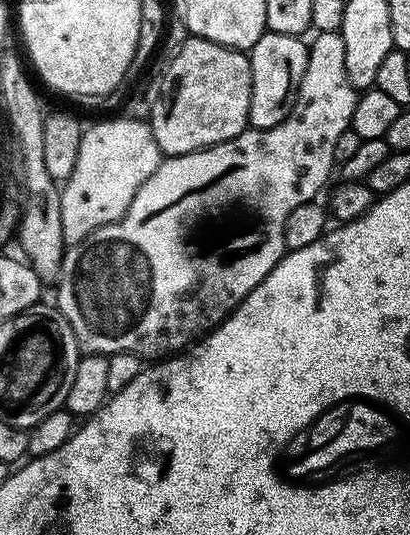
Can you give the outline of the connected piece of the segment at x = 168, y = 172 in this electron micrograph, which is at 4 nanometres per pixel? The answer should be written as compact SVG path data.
M341 32L318 33L315 38L315 41L311 40L308 45L310 54L304 67L304 79L300 79L300 91L296 95L296 103L288 119L284 119L284 123L271 129L247 127L240 135L219 145L210 145L206 149L197 149L195 153L185 153L179 157L167 156L156 167L156 171L148 175L148 183L144 183L144 187L136 191L136 199L132 199L128 211L119 221L100 227L78 245L69 246L62 254L62 271L56 278L56 286L58 285L56 308L66 316L79 346L87 354L131 353L143 359L149 357L165 359L177 354L215 329L266 278L268 271L272 271L272 267L282 262L288 252L284 243L284 219L288 219L288 215L292 215L293 209L300 207L300 203L315 200L319 196L317 193L325 187L330 172L333 169L335 172L336 139L340 139L340 135L344 135L344 131L350 128L352 111L356 111L358 102L359 90L355 89L348 79L348 67L344 67L344 39Z

